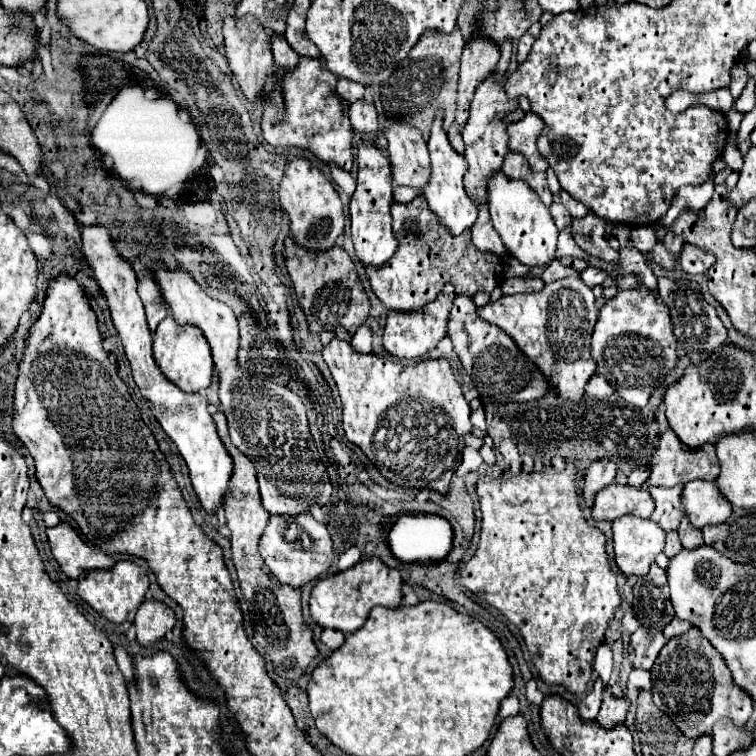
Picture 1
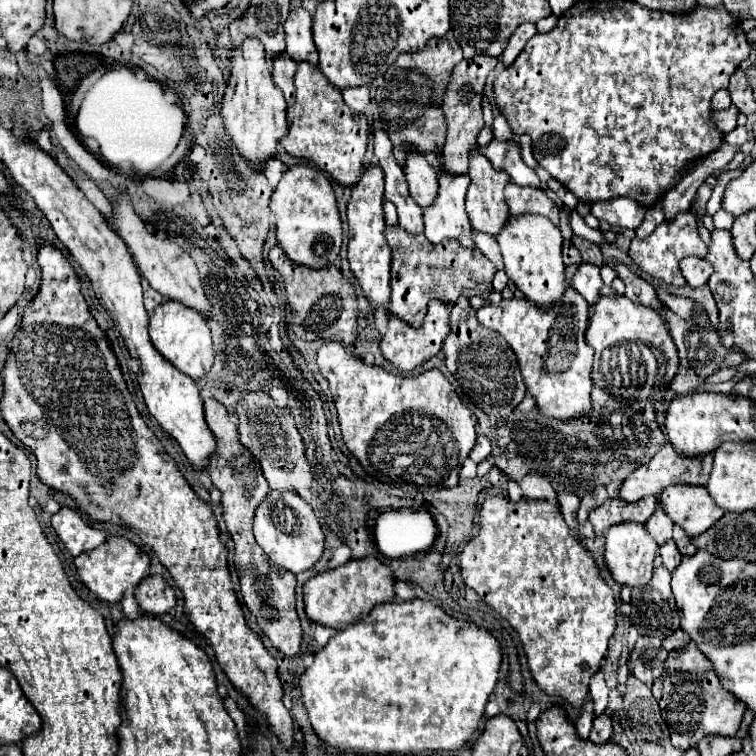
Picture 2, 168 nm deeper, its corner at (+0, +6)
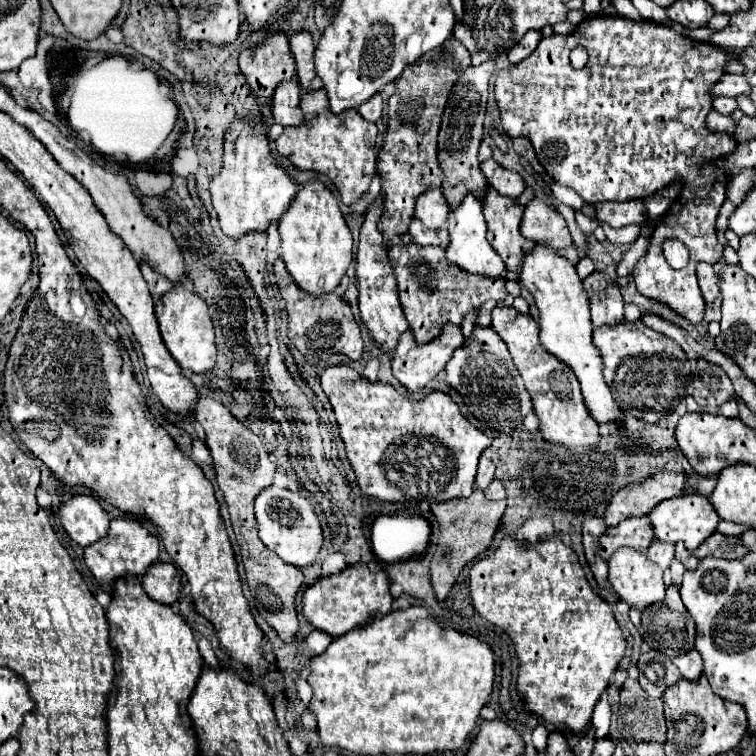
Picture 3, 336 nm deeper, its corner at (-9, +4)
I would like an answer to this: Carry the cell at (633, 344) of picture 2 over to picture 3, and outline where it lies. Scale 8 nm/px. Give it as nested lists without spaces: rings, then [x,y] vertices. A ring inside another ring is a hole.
[[[623,318],[619,326],[599,326],[593,332],[593,342],[603,354],[603,378],[611,386],[611,394],[621,410],[645,422],[657,422],[671,414],[685,396],[691,366],[683,350],[663,334],[655,334],[641,320],[629,322]]]

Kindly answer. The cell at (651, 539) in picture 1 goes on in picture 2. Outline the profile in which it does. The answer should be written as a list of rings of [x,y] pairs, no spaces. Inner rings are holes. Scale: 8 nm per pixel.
[[[618,524],[606,532],[606,546],[604,546],[604,564],[612,576],[612,580],[620,586],[646,586],[652,580],[654,568],[652,560],[658,552],[658,544],[646,536],[644,524]]]

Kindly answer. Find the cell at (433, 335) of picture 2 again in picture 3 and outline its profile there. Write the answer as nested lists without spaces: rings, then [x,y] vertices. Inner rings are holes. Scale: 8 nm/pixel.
[[[447,322],[447,326],[443,326],[439,338],[435,338],[433,342],[427,342],[425,346],[419,346],[419,344],[415,342],[411,330],[407,330],[407,332],[403,332],[403,336],[399,338],[397,348],[395,348],[395,352],[393,352],[393,360],[391,360],[391,364],[393,364],[393,376],[395,376],[405,388],[409,388],[409,390],[419,390],[419,388],[423,388],[429,380],[433,380],[433,378],[445,368],[445,364],[451,360],[453,350],[459,348],[459,346],[463,346],[463,342],[465,342],[465,336],[463,336],[461,328],[459,328],[459,326],[451,326],[451,322]]]

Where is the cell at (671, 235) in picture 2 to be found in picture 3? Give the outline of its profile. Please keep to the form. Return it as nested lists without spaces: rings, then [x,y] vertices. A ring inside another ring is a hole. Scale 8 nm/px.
[[[587,16],[581,24],[577,24],[573,34],[553,34],[551,38],[541,38],[531,56],[509,66],[507,70],[501,70],[495,80],[495,98],[501,112],[503,130],[511,138],[529,138],[547,174],[561,186],[573,188],[587,204],[607,200],[643,200],[671,184],[671,180],[683,180],[679,198],[661,218],[657,232],[651,234],[649,248],[635,264],[633,278],[643,296],[669,304],[695,324],[701,322],[705,308],[695,266],[673,270],[663,256],[663,242],[683,242],[689,250],[691,264],[701,260],[715,264],[723,258],[723,246],[715,234],[715,220],[721,204],[725,202],[730,177],[724,171],[703,164],[711,158],[731,154],[737,144],[727,134],[709,132],[705,126],[705,116],[709,114],[713,102],[711,88],[721,80],[725,68],[739,60],[741,58],[737,54],[725,48],[677,34],[669,24],[655,20],[631,20],[625,16]],[[577,44],[589,52],[589,62],[581,70],[573,70],[569,62],[569,52]]]

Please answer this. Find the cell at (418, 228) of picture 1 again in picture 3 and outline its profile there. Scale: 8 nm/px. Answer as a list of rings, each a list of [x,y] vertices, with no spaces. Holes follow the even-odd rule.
[[[415,242],[395,244],[389,248],[389,256],[399,284],[399,300],[417,344],[431,342],[435,336],[439,336],[443,322],[461,324],[465,312],[481,308],[491,298],[505,300],[507,296],[505,278],[465,274],[465,270],[459,270],[459,266],[447,262],[445,250],[439,246],[419,246]]]

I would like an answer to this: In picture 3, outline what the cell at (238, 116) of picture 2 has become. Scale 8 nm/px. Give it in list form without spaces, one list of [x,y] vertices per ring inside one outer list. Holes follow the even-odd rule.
[[[259,112],[257,116],[235,118],[225,132],[225,158],[221,172],[211,180],[209,190],[213,206],[219,214],[223,234],[239,238],[251,230],[265,230],[273,220],[289,208],[299,184],[287,174],[287,170],[271,154],[271,142],[267,134],[269,122]]]

